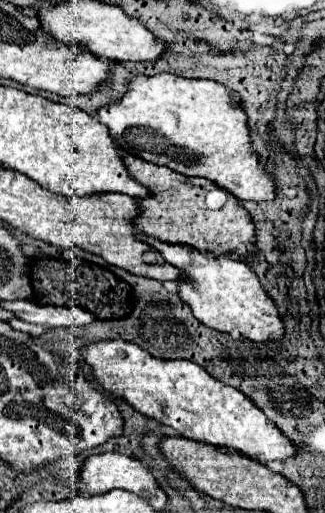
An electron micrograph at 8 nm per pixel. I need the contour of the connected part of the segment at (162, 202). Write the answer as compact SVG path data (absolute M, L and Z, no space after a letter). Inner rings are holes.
M125 155L123 159L129 175L133 175L133 179L149 189L149 197L135 199L139 205L139 215L131 221L137 231L165 243L185 243L213 255L235 253L237 257L245 257L247 253L255 251L255 225L233 195L227 197L227 203L221 209L211 211L205 205L205 195L217 187L211 185L211 181L201 177L185 177L177 171L171 171L169 167L141 161L141 157L135 155Z

